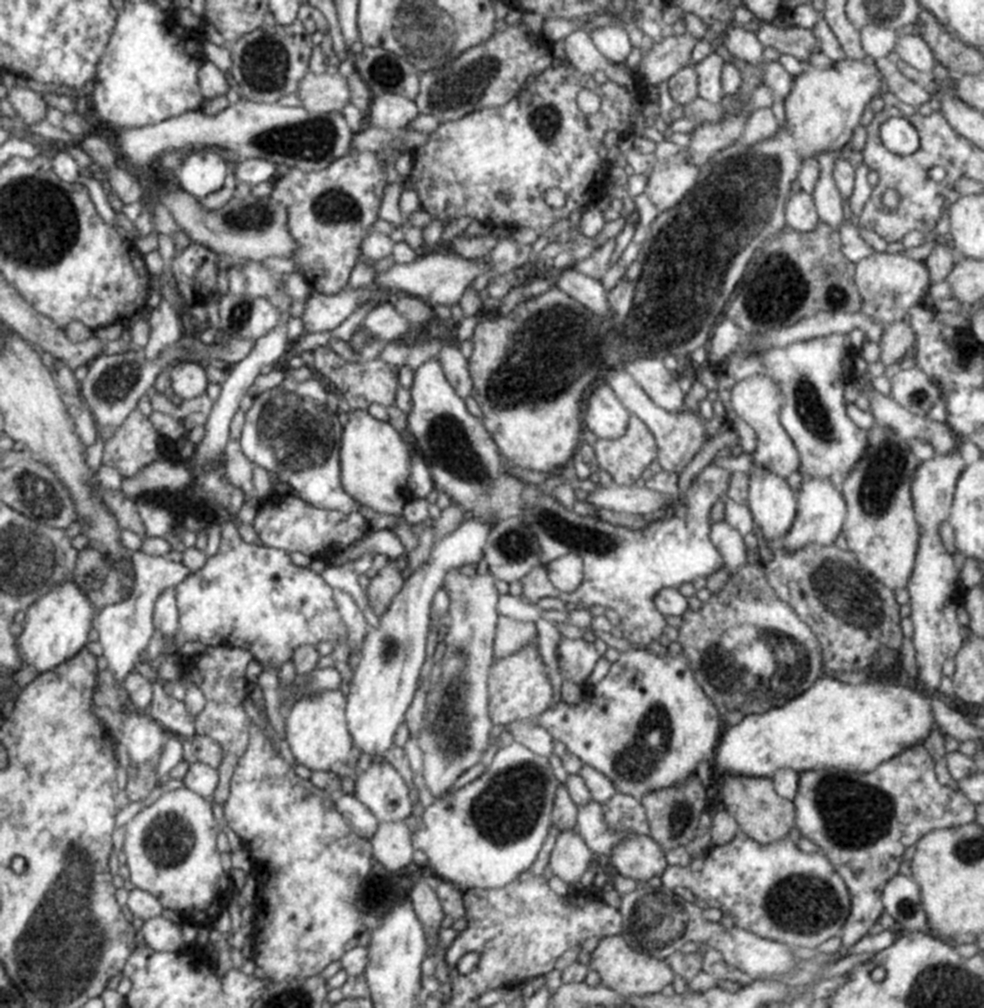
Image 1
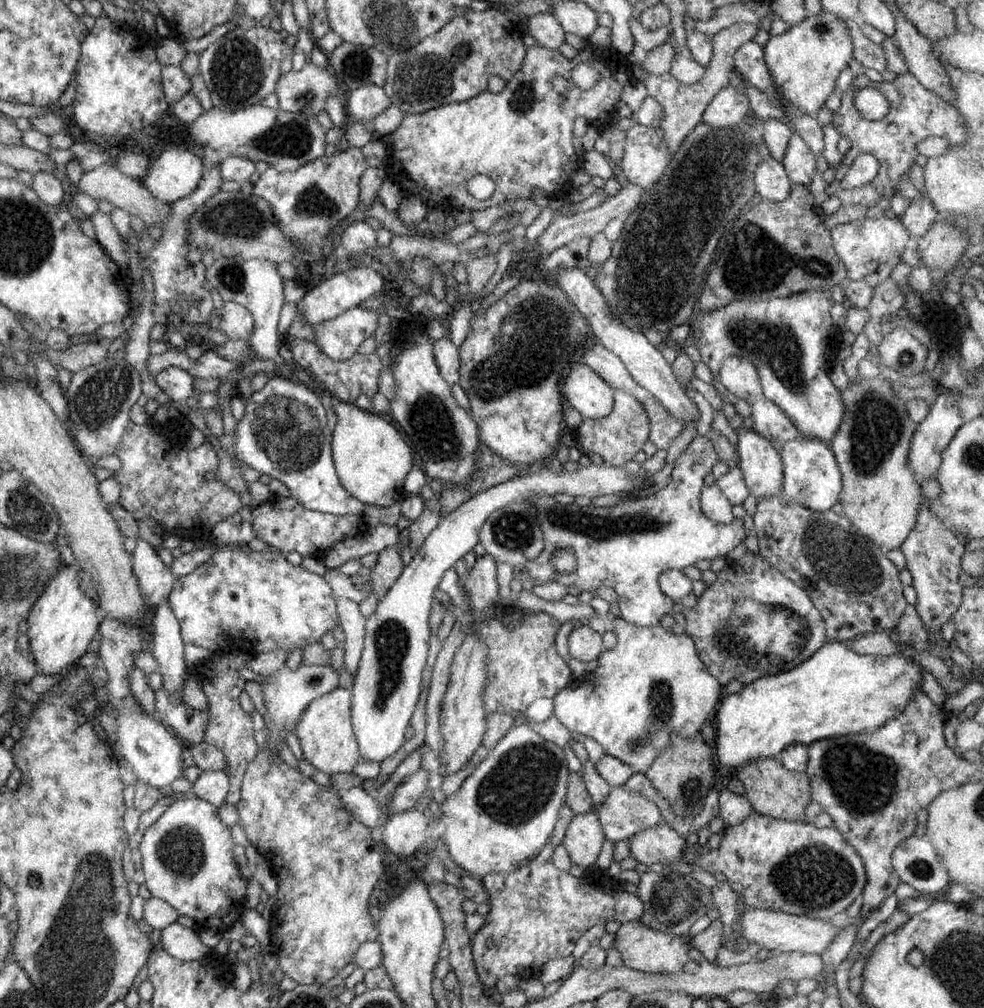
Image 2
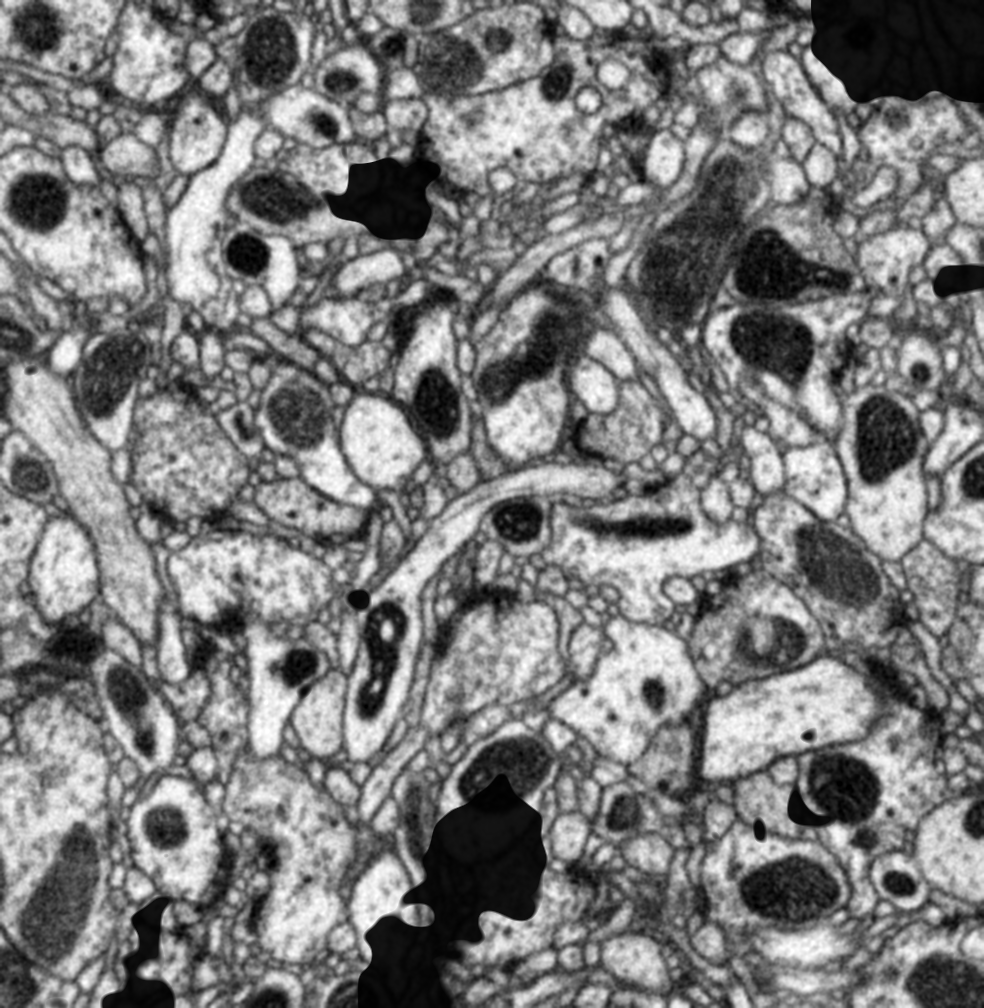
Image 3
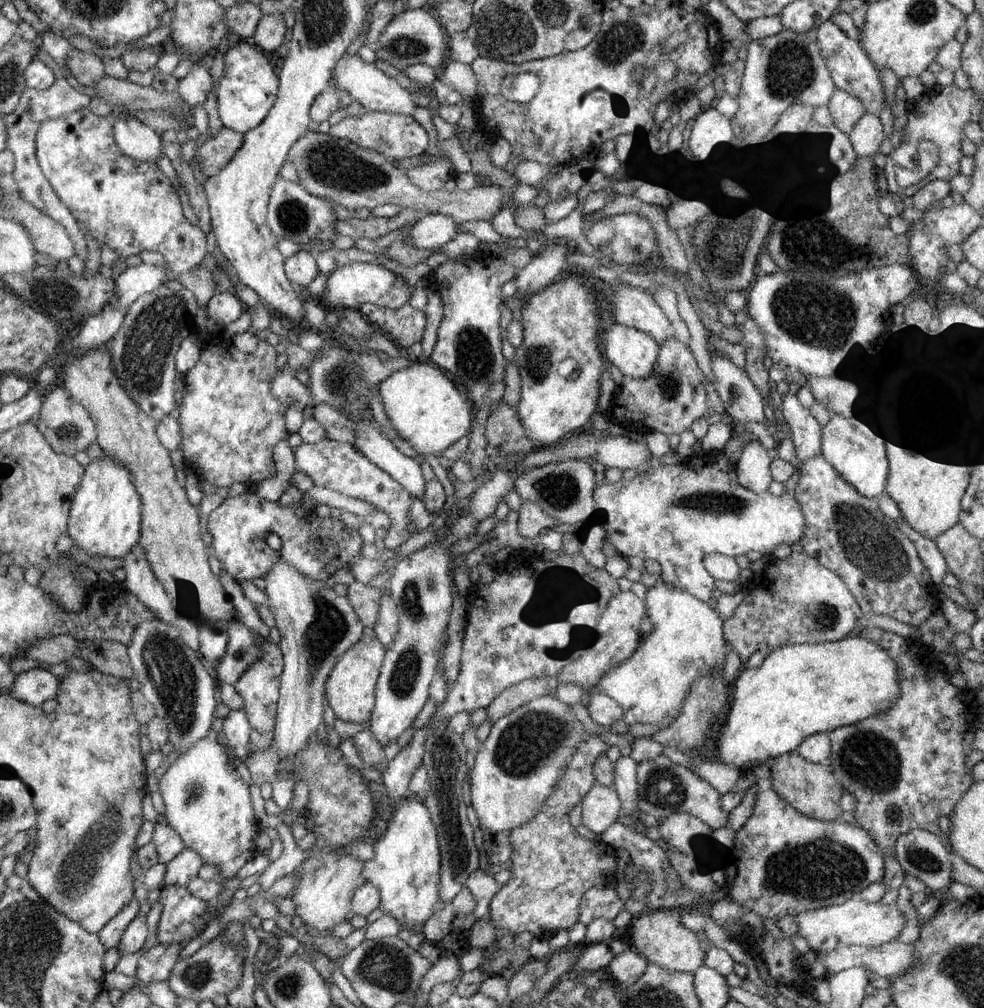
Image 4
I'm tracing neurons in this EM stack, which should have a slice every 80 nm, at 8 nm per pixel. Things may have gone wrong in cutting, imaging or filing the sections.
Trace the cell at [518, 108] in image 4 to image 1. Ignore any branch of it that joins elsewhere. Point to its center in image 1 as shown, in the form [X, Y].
[497, 163]

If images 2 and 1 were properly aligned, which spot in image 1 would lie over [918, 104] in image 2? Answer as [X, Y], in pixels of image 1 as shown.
[947, 139]

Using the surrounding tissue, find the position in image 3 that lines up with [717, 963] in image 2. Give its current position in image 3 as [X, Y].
[692, 969]

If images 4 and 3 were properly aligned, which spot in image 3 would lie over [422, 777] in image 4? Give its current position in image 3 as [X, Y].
[392, 810]

